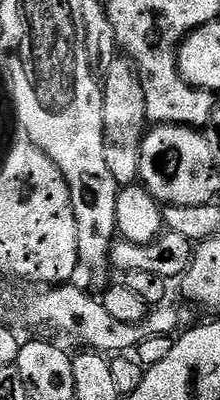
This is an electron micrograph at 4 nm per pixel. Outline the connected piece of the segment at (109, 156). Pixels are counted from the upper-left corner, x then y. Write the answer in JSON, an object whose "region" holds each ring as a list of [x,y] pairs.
{"region":[[[119,58],[112,62],[112,67],[108,70],[102,84],[102,101],[104,102],[104,159],[108,162],[108,170],[120,186],[137,184],[139,183],[140,146],[142,145],[142,137],[148,131],[148,121],[144,106],[144,86],[138,77],[137,68],[129,60]]]}

